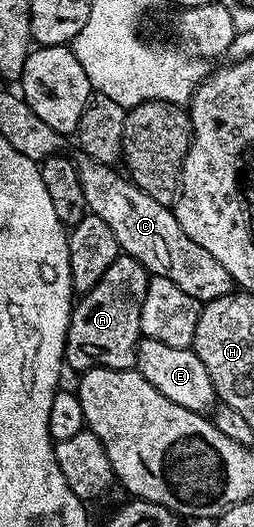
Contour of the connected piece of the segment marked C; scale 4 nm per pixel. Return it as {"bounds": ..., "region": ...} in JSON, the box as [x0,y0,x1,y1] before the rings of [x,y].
{"bounds":[76,154,235,303],"region":[[[80,154],[76,158],[78,179],[88,212],[105,221],[117,238],[120,252],[137,259],[148,274],[167,278],[195,301],[206,303],[234,290],[235,284],[225,267],[205,247],[194,243],[177,223],[174,210],[145,195],[126,176],[117,175],[114,166]]]}

